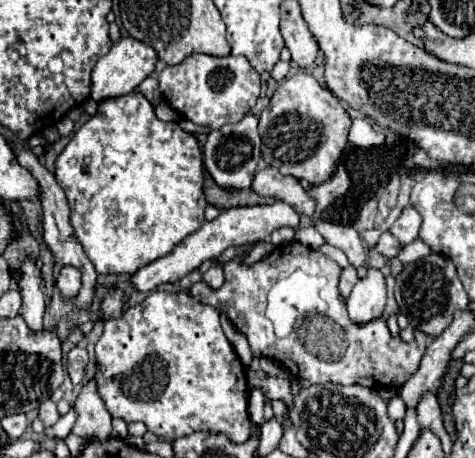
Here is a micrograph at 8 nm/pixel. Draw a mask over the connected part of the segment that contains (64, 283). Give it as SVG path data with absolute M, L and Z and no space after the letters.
M64 266L60 270L60 276L58 276L58 282L56 282L58 290L60 290L60 296L62 300L70 300L78 294L80 290L80 272L72 266Z

